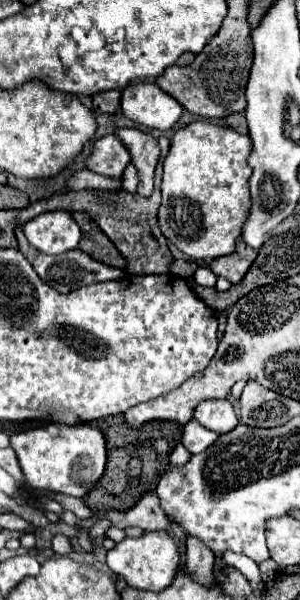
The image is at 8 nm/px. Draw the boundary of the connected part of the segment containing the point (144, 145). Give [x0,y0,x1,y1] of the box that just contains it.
[115,129,161,195]

